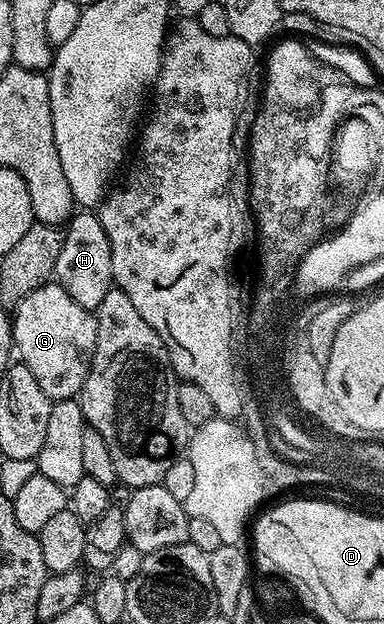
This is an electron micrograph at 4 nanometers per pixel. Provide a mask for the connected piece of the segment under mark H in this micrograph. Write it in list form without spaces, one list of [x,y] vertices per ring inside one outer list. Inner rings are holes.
[[[79,211],[72,216],[63,229],[61,255],[57,255],[54,280],[81,307],[92,311],[98,309],[101,299],[113,287],[111,280],[111,248],[105,227],[101,227],[98,216],[91,211]]]

